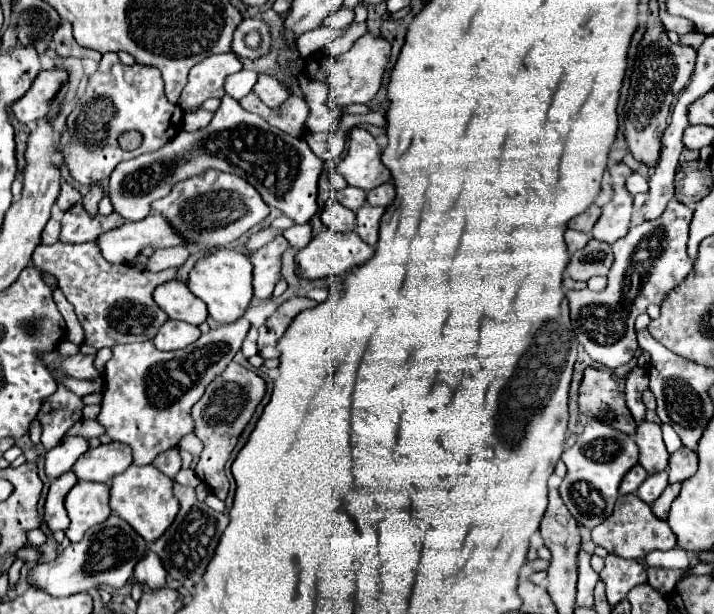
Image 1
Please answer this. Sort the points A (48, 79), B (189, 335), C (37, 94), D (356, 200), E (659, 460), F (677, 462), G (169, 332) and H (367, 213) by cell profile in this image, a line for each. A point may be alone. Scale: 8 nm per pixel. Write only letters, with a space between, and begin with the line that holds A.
A C
B G
D
E
F
H

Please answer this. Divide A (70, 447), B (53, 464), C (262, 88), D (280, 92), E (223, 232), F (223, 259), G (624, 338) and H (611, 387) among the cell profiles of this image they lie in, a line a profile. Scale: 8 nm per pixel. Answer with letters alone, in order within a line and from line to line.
A B
C D
E
F
G
H

